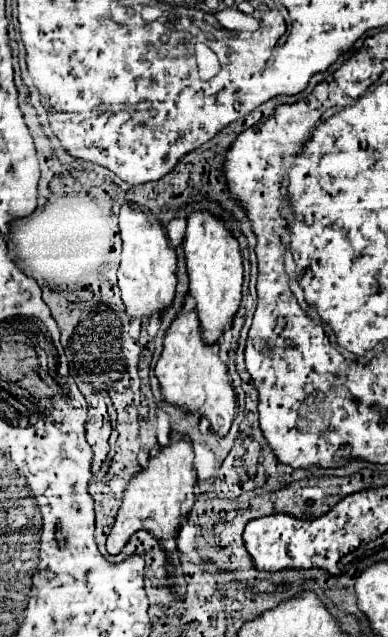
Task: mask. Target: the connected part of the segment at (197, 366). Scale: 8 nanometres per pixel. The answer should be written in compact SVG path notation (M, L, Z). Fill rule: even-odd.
M196 308L188 312L180 310L176 314L170 328L166 330L162 346L162 354L154 368L156 378L162 386L162 398L190 412L206 416L210 420L210 428L216 434L228 434L232 420L236 416L238 396L228 376L228 364L220 360L220 344L206 344L202 338L202 326Z

